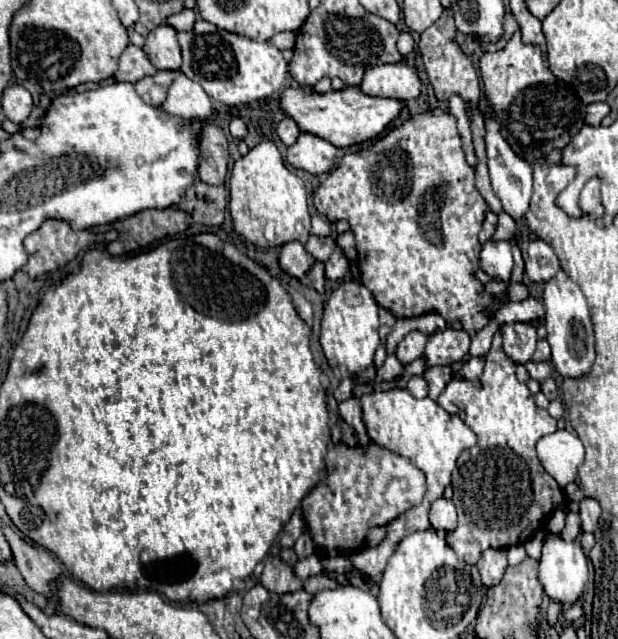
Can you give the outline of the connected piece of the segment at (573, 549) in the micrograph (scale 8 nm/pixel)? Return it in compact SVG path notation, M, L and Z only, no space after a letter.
M546 532L544 544L542 544L542 556L540 556L540 570L538 570L538 580L548 594L550 600L560 602L560 604L574 604L588 582L588 570L586 570L586 554L582 552L580 542L566 542L562 540L560 534Z

